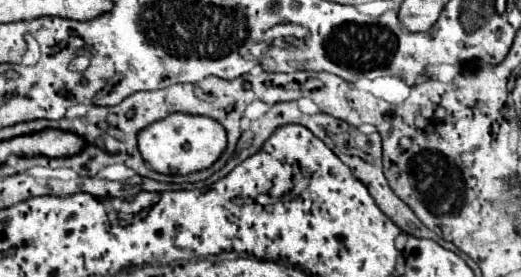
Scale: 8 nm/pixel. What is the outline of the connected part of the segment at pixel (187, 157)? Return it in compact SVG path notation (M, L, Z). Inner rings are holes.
M169 114L163 120L157 120L143 128L137 134L139 140L139 152L143 160L161 174L191 174L197 170L209 168L225 150L227 146L227 134L225 128L213 118L207 116L191 116L191 114Z

